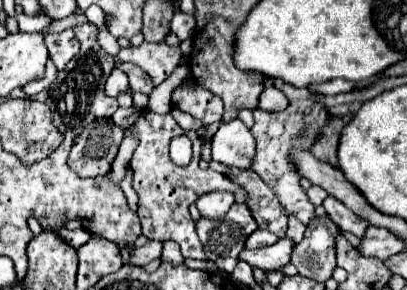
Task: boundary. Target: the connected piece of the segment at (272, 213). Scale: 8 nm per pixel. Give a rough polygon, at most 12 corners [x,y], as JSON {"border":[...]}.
{"border":[[228,169],[260,229],[286,235],[288,215],[256,171]]}

